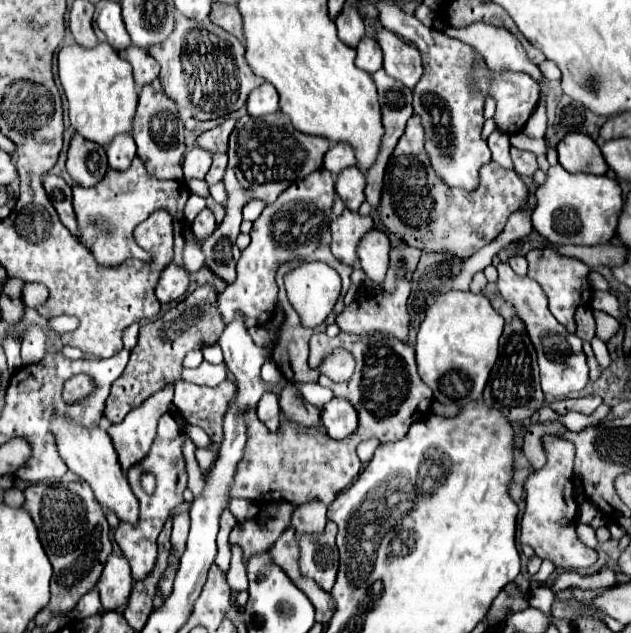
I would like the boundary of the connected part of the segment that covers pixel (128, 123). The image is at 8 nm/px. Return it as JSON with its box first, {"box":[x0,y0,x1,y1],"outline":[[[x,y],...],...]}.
{"box":[58,44,138,146],"outline":[[[78,44],[64,46],[58,54],[58,78],[68,98],[70,124],[80,136],[108,146],[114,136],[132,132],[138,92],[130,74],[130,64],[122,62],[110,44],[98,44],[96,48]]]}

